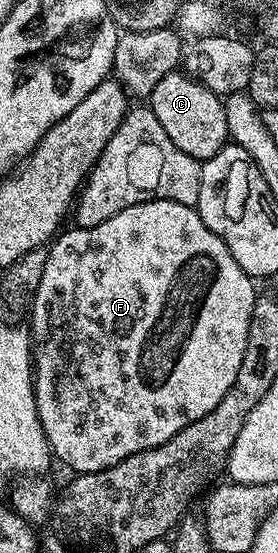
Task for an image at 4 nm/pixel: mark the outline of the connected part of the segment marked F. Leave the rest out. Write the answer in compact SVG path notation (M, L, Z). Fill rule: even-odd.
M155 199L130 205L122 209L122 213L114 213L110 221L102 221L102 225L73 226L71 230L68 232L65 230L47 248L48 256L42 259L40 279L34 288L36 296L33 299L31 296L30 299L30 307L32 303L30 330L31 342L34 344L36 404L42 429L46 433L46 441L53 456L59 462L61 459L76 475L86 475L117 467L128 457L134 457L138 453L168 443L170 437L182 433L182 429L206 417L215 409L218 401L226 397L230 385L234 385L238 369L242 369L242 357L246 353L246 341L250 333L250 321L254 313L258 288L252 276L244 272L238 261L234 261L230 249L226 249L226 245L213 231L206 229L196 208L187 207L178 201Z

